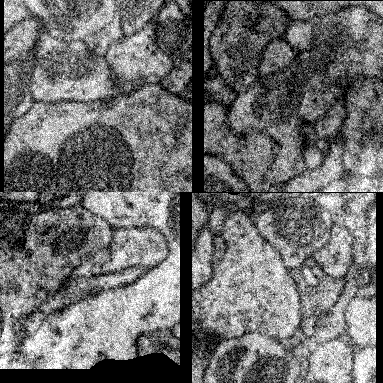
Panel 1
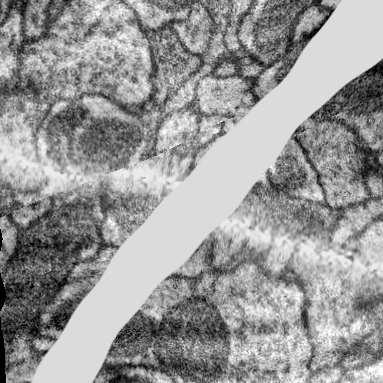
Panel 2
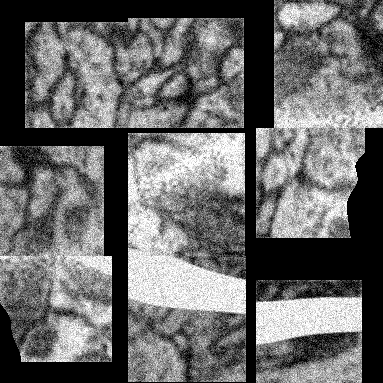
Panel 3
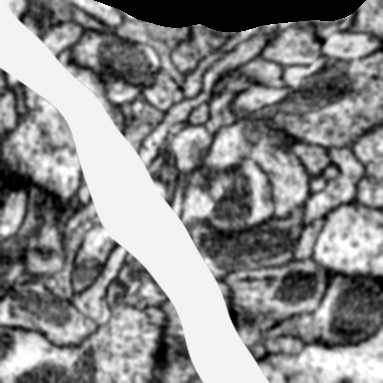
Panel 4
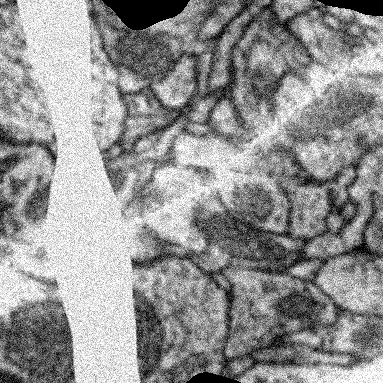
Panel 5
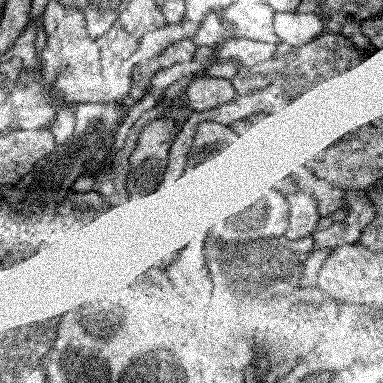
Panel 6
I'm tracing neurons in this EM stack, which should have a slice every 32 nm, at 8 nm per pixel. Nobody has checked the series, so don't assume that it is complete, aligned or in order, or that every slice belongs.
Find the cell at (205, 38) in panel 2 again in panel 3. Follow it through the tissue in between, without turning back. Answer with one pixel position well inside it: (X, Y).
(136, 61)

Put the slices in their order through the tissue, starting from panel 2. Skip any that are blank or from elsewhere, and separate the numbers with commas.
2, 1, 5, 3, 4, 6

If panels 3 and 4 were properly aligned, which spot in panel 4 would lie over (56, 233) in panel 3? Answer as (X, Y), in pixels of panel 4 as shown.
(24, 258)

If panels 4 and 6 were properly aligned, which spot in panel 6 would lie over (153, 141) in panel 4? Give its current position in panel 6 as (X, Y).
(164, 80)

